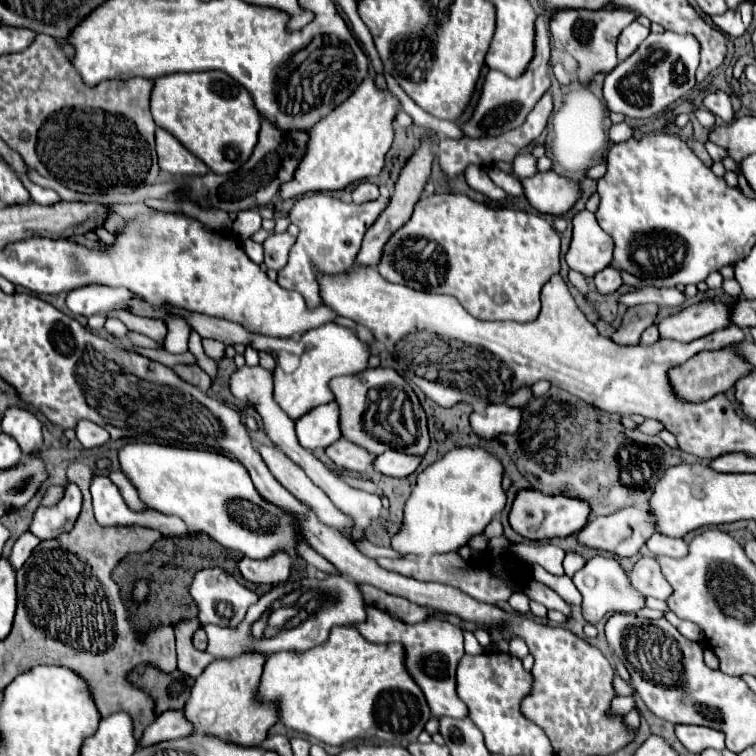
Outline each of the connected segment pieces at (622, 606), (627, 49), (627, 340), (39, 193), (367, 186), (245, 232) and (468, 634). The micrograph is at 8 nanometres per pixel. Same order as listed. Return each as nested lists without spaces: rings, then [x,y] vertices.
[[[595,556],[591,558],[575,576],[573,584],[577,590],[583,594],[583,616],[587,622],[597,624],[605,614],[613,612],[639,612],[645,606],[645,598],[629,584],[629,576],[623,572],[617,560],[605,558],[605,556]]]
[[[633,22],[629,24],[621,36],[619,36],[619,42],[617,42],[617,58],[619,62],[623,62],[627,56],[631,56],[635,52],[635,48],[639,48],[639,44],[647,38],[649,34],[649,28]]]
[[[655,304],[629,308],[629,310],[625,312],[625,316],[623,316],[621,328],[615,330],[611,338],[613,338],[617,344],[639,344],[639,338],[641,338],[643,330],[655,322],[657,310],[659,310],[659,308],[657,308]]]
[[[19,174],[19,178],[23,180],[23,186],[25,186],[25,188],[27,188],[27,192],[31,194],[33,202],[37,202],[37,204],[41,204],[41,206],[51,206],[51,204],[55,204],[55,202],[59,202],[59,200],[61,200],[53,190],[47,190],[47,188],[41,188],[41,186],[33,184],[27,176]]]
[[[363,182],[353,190],[353,202],[355,204],[363,204],[363,202],[369,202],[369,200],[377,200],[377,198],[379,198],[379,190],[371,182]]]
[[[243,210],[237,214],[237,218],[233,222],[233,234],[239,240],[247,240],[259,230],[261,230],[261,216],[257,210]]]
[[[463,630],[463,638],[465,638],[465,654],[479,654],[479,652],[483,652],[483,648],[479,646],[479,642],[473,636],[471,630]]]

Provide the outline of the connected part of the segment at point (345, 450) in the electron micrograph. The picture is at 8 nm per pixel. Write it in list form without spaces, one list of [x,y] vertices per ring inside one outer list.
[[[339,438],[335,444],[327,446],[325,454],[337,464],[337,468],[347,470],[347,472],[357,472],[357,474],[369,472],[375,460],[375,456],[371,456],[367,450],[351,444],[345,438]]]

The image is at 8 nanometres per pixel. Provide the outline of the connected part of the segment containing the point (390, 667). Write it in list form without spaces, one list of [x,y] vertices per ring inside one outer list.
[[[339,626],[331,630],[331,636],[307,652],[277,652],[265,660],[261,682],[257,688],[257,700],[263,704],[275,704],[279,720],[299,734],[315,738],[327,746],[343,746],[355,738],[381,740],[393,746],[409,746],[417,742],[431,712],[419,686],[411,680],[403,666],[403,648],[399,644],[371,644],[353,626]]]

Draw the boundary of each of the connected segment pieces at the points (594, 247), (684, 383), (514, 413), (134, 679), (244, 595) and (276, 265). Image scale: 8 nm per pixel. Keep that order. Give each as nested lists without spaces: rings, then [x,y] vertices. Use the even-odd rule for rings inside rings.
[[[589,210],[577,212],[573,216],[573,240],[565,256],[569,268],[591,278],[611,262],[611,254],[613,240],[599,228],[595,214]]]
[[[723,348],[723,350],[713,350],[713,352],[699,352],[685,364],[671,368],[667,376],[669,376],[669,384],[677,398],[685,402],[703,402],[715,394],[727,392],[749,370],[753,368],[745,360],[741,360],[731,348]]]
[[[491,404],[483,414],[471,414],[471,430],[485,440],[499,440],[503,434],[513,434],[519,428],[521,410],[505,404]]]
[[[137,666],[127,680],[137,688],[143,688],[155,700],[155,714],[163,714],[165,710],[181,710],[191,692],[193,680],[183,676],[179,670],[171,674],[161,674],[153,666]]]
[[[211,568],[211,570],[199,570],[195,576],[193,576],[193,584],[189,588],[189,594],[193,598],[193,602],[197,604],[199,608],[199,622],[201,626],[213,622],[213,624],[219,624],[219,626],[237,626],[243,618],[245,618],[245,612],[247,608],[257,602],[257,594],[249,588],[245,588],[243,584],[239,584],[231,574],[227,574],[225,570],[221,568]]]
[[[281,232],[281,234],[271,234],[265,242],[265,266],[271,270],[281,270],[287,264],[287,256],[291,246],[295,244],[295,238],[289,232]]]

